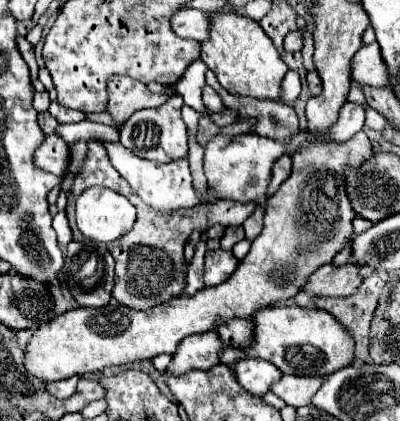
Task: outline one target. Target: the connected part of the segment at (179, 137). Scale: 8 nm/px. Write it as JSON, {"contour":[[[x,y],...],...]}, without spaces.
{"contour":[[[174,94],[158,108],[134,112],[126,122],[126,126],[122,126],[120,130],[120,144],[128,148],[132,154],[154,162],[172,162],[178,158],[186,158],[188,156],[186,124],[180,116],[180,108],[182,108],[182,96]]]}

